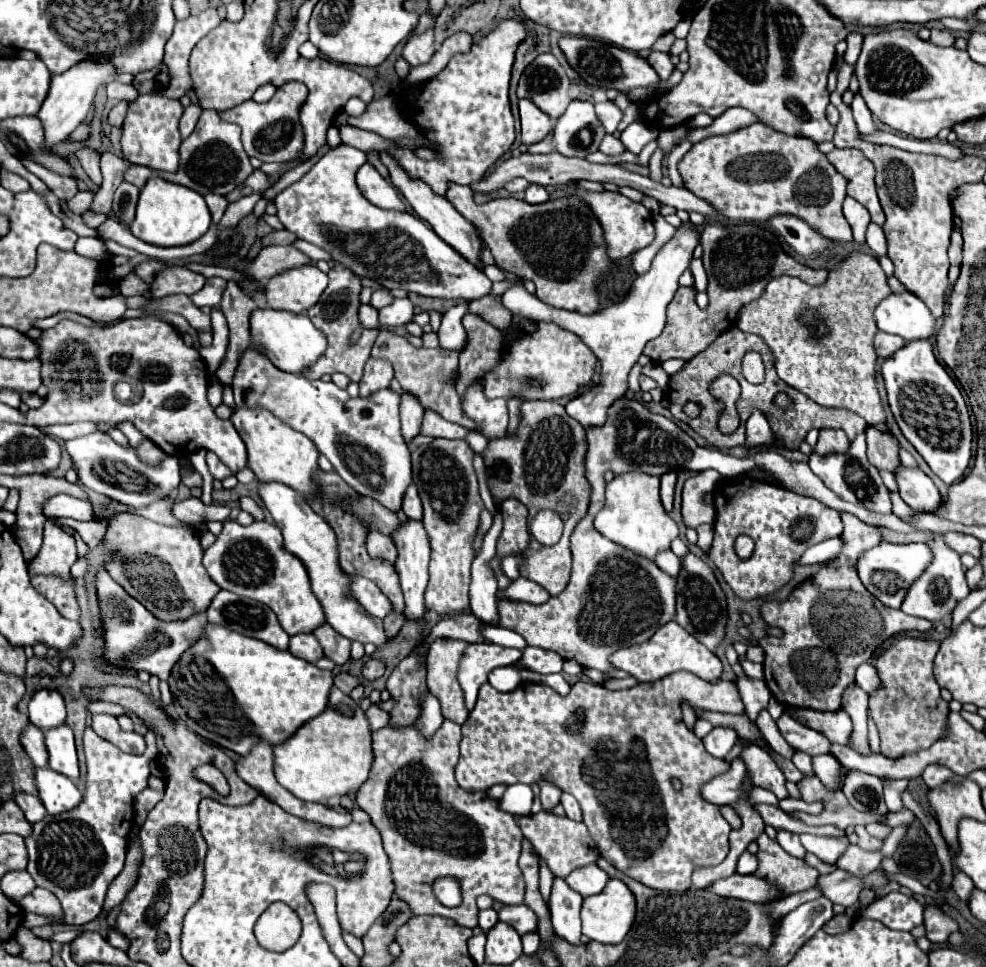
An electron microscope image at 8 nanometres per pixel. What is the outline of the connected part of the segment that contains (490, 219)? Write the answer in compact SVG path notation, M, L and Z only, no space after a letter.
M450 182L448 190L446 190L446 198L450 200L450 204L466 220L470 220L472 224L476 224L480 228L482 238L490 246L496 266L500 270L512 272L514 276L518 276L522 280L532 280L536 284L536 296L546 304L552 304L556 308L574 310L580 314L594 314L598 310L598 306L600 306L598 282L606 272L618 268L618 264L608 258L606 240L602 238L602 226L594 218L594 214L590 214L590 208L586 206L586 202L582 202L582 198L562 196L562 198L554 198L554 200L534 204L534 206L530 206L526 200L498 198L498 200L490 200L488 204L476 206L473 197L474 193L470 186Z

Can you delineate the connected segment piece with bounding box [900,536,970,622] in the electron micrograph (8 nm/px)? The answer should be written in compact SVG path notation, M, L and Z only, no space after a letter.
M936 536L934 540L930 540L928 546L934 552L934 560L926 568L926 572L910 586L908 596L906 596L906 600L904 600L904 604L902 604L900 610L904 614L910 614L910 616L926 618L930 622L940 622L942 618L946 618L946 616L952 614L952 610L956 608L956 604L962 598L966 598L970 594L970 588L968 588L966 578L964 578L964 568L962 568L960 556L944 544L942 536Z

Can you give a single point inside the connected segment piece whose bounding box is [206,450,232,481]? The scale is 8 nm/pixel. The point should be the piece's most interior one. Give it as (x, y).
(219, 472)

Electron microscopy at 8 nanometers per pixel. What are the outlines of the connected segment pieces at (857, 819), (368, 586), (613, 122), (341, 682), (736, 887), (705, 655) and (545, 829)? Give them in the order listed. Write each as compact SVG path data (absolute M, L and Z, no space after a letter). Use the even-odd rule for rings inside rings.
M812 776L812 778L802 778L798 782L798 786L804 786L804 788L816 788L818 792L818 798L824 798L826 800L826 808L822 814L818 816L810 816L810 814L790 814L790 816L796 816L798 820L802 820L804 824L810 824L810 826L824 826L824 824L832 824L840 830L846 830L850 826L856 826L856 824L872 824L872 822L882 822L886 820L886 814L866 814L866 812L858 812L850 806L850 802L846 802L846 796L842 792L826 792L826 788L822 786L822 782Z
M350 576L350 578L354 578L352 588L354 588L358 602L364 606L364 610L370 616L386 618L390 614L390 610L394 610L394 606L390 606L390 600L378 590L378 586L372 580L360 578L360 576Z
M612 100L596 104L596 112L598 112L598 118L604 124L604 128L606 128L608 134L614 134L616 128L618 128L618 124L624 118L624 110L620 110Z
M338 672L338 674L334 676L334 686L336 686L338 690L346 692L346 694L350 694L350 690L352 690L354 686L358 686L358 684L360 684L360 680L358 680L356 676L350 676L348 672Z
M732 874L730 878L710 884L706 892L712 892L724 898L748 900L748 902L764 902L764 900L772 900L780 896L778 888L770 886L768 882L754 876L740 876L740 874Z
M678 622L664 624L660 630L656 630L656 634L650 640L646 640L642 644L620 648L618 652L614 652L610 656L610 662L618 670L624 670L624 672L630 672L632 676L636 676L640 682L654 682L654 680L658 680L662 676L668 676L672 672L678 672L678 670L692 672L692 674L700 676L706 682L714 682L722 674L720 658L714 652L710 652L706 646L702 646Z
M540 810L538 814L524 816L520 820L520 828L522 828L524 838L532 842L538 856L548 864L550 872L558 878L566 878L566 874L570 874L572 870L592 864L598 858L598 848L594 846L594 840L590 838L590 832L586 830L582 822L574 822L566 816L554 816Z

